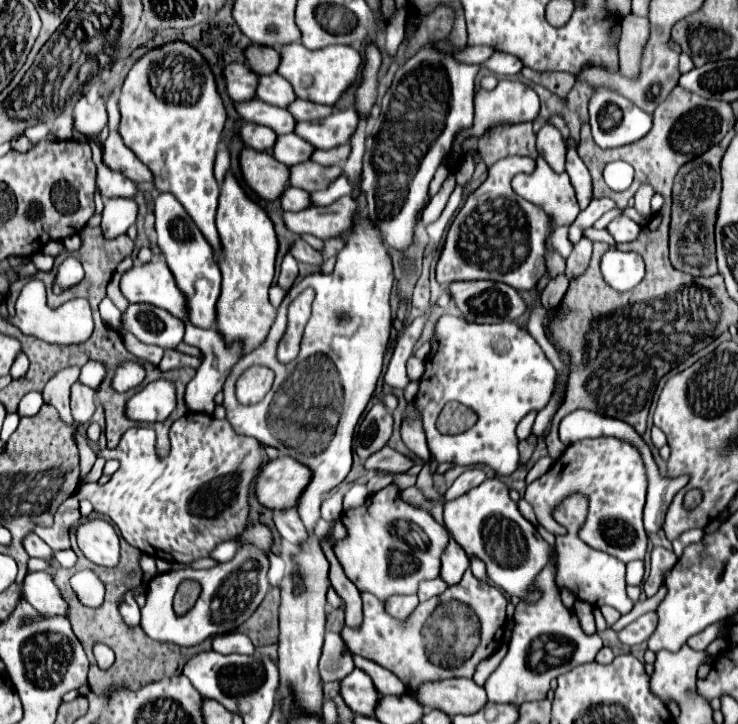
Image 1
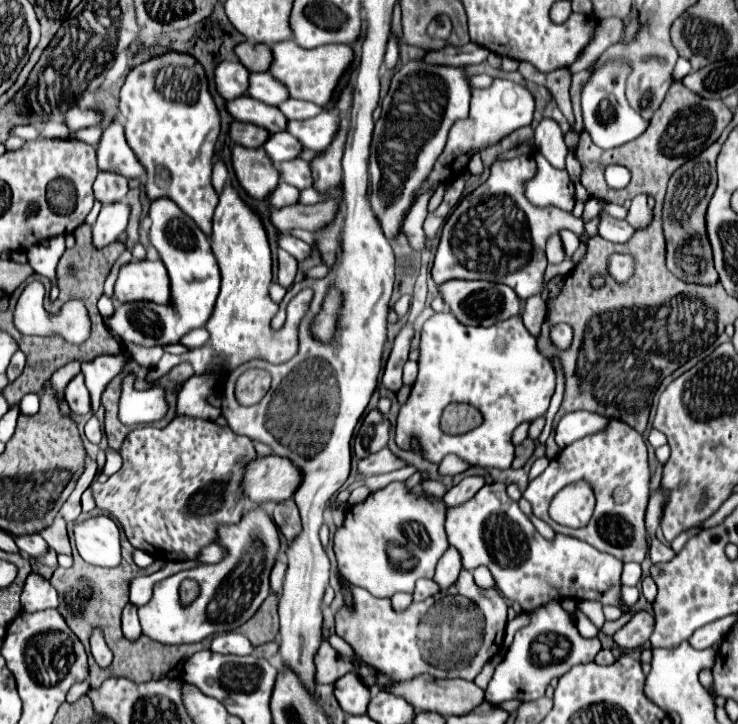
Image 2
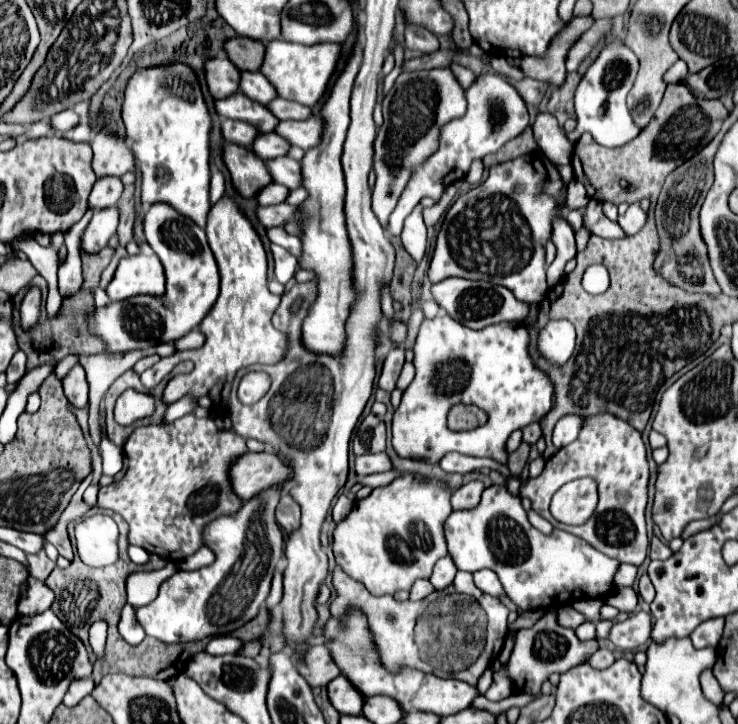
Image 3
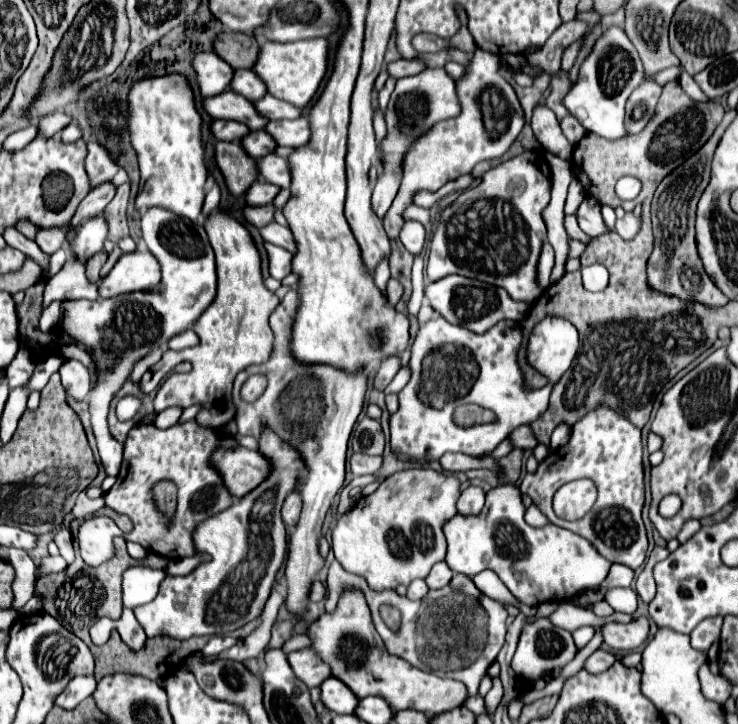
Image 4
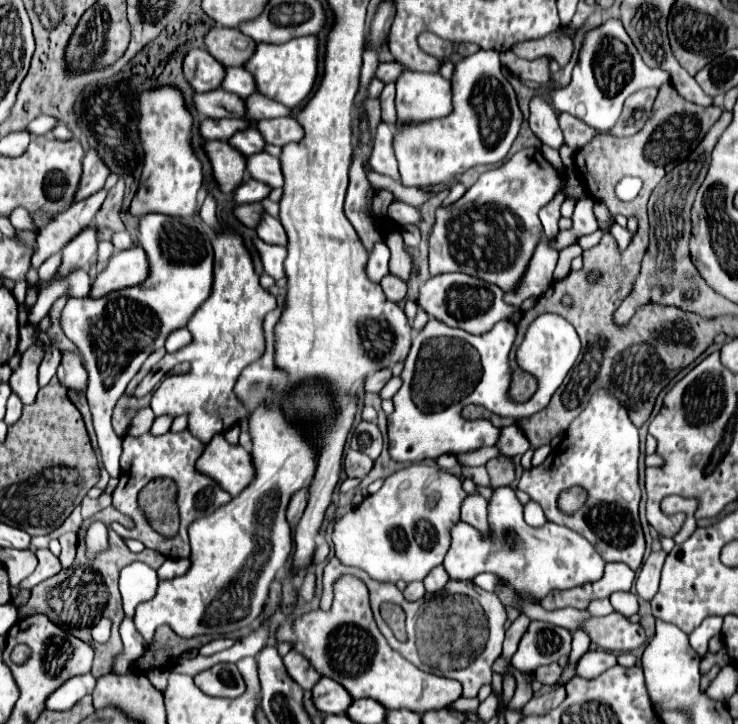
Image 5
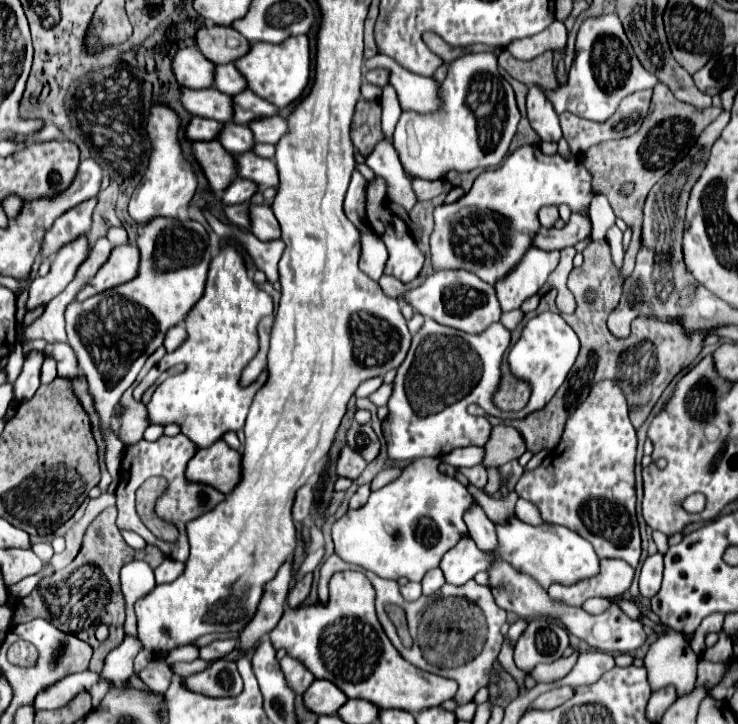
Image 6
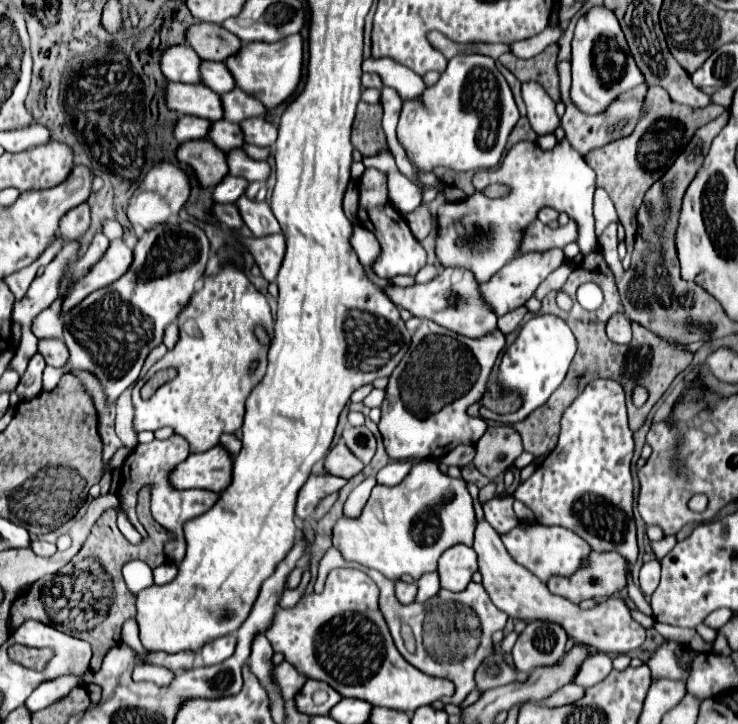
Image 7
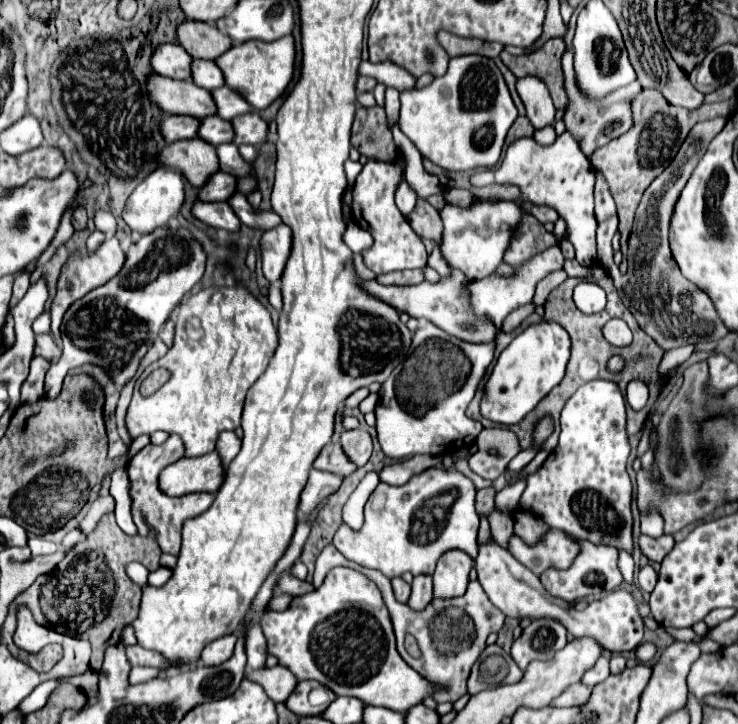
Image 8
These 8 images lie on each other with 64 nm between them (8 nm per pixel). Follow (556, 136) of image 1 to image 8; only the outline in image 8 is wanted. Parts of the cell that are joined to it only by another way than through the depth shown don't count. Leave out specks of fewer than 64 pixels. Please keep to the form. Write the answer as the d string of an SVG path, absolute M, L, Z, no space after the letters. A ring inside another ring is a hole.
M534 76L520 78L516 84L516 90L526 106L526 116L536 130L552 126L556 122L556 118L554 118L556 108L552 104L548 88L542 80L536 80Z

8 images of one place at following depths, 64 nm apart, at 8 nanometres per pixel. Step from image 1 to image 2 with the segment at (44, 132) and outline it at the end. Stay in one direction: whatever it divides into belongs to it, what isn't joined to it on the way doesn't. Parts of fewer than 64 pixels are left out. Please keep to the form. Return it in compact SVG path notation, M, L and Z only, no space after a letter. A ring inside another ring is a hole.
M32 125L16 126L10 131L10 136L19 136L23 140L36 140L40 138L39 131Z

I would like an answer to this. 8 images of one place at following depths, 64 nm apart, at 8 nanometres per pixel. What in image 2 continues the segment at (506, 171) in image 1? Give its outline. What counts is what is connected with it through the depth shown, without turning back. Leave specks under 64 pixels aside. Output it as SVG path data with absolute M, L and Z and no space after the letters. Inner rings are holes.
M528 154L510 160L496 160L490 168L488 180L462 198L442 228L440 246L432 266L432 278L436 284L454 278L500 282L508 284L524 300L540 292L546 270L546 240L564 228L582 234L584 224L578 218L572 218L572 214L542 210L526 200L522 182L532 178L534 172L536 162Z

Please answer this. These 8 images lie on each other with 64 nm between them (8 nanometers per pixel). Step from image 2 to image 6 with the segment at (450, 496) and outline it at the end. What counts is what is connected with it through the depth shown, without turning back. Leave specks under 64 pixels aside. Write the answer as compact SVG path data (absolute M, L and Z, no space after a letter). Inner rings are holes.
M474 502L466 510L464 522L466 522L468 530L470 530L470 536L476 540L478 548L484 548L484 550L494 550L496 548L496 530L494 530L494 524L486 516L484 508L478 502Z

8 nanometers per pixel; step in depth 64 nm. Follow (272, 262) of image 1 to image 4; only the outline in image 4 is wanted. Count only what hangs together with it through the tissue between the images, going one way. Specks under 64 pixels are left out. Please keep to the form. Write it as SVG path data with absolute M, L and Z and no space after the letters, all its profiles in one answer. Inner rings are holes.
M216 208L206 216L204 228L208 232L212 250L216 254L218 270L218 292L212 306L196 320L194 330L200 336L200 344L180 352L164 352L160 362L192 362L190 374L168 374L160 384L154 408L162 412L168 406L192 406L202 404L196 420L214 430L226 426L234 418L232 404L232 382L240 370L250 364L262 364L270 360L274 346L274 332L268 324L268 316L280 304L278 296L268 292L262 278L262 256L254 244L250 232L232 218L226 210Z

